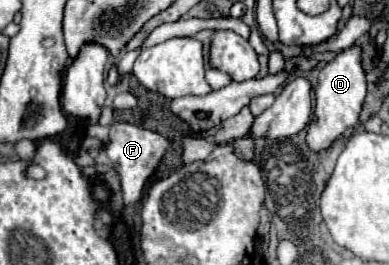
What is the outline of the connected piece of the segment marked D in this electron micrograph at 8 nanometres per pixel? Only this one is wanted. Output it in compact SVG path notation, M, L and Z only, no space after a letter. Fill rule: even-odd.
M350 47L320 71L320 81L318 87L314 89L316 93L314 119L310 121L308 135L306 135L306 145L310 151L318 153L328 149L348 127L354 127L358 123L362 101L366 97L366 79L360 59L362 59L362 51L358 47Z

